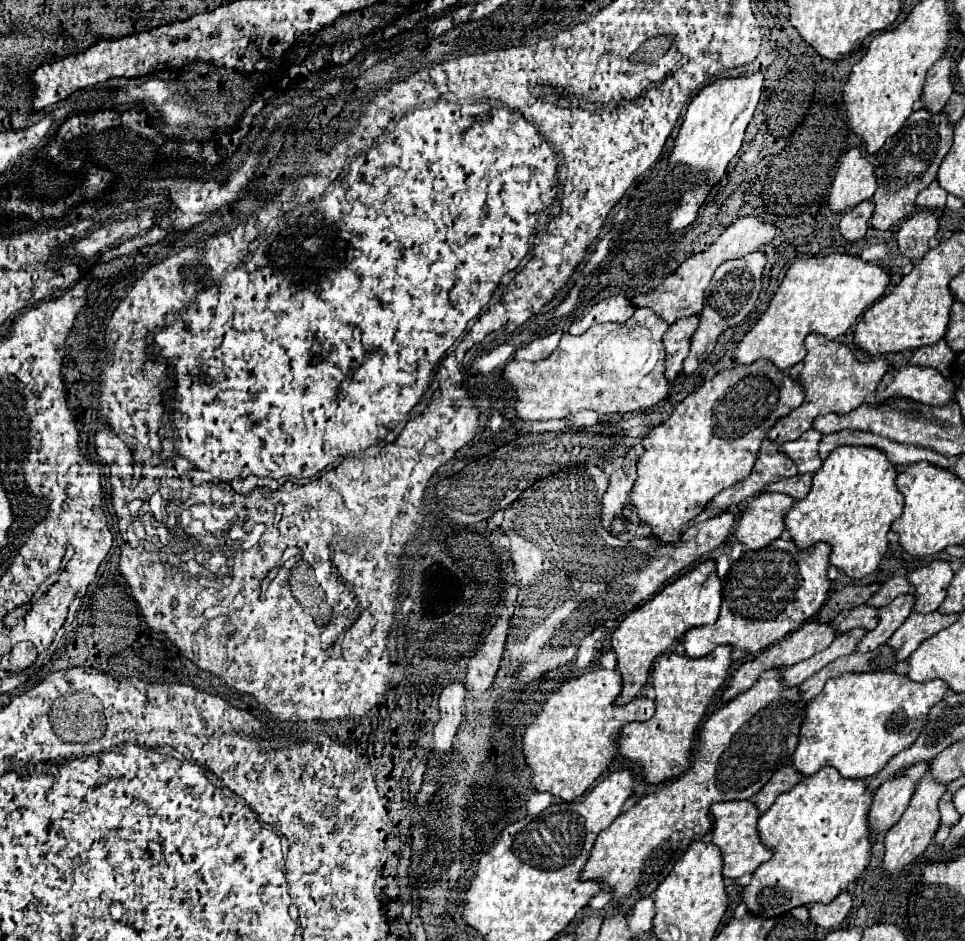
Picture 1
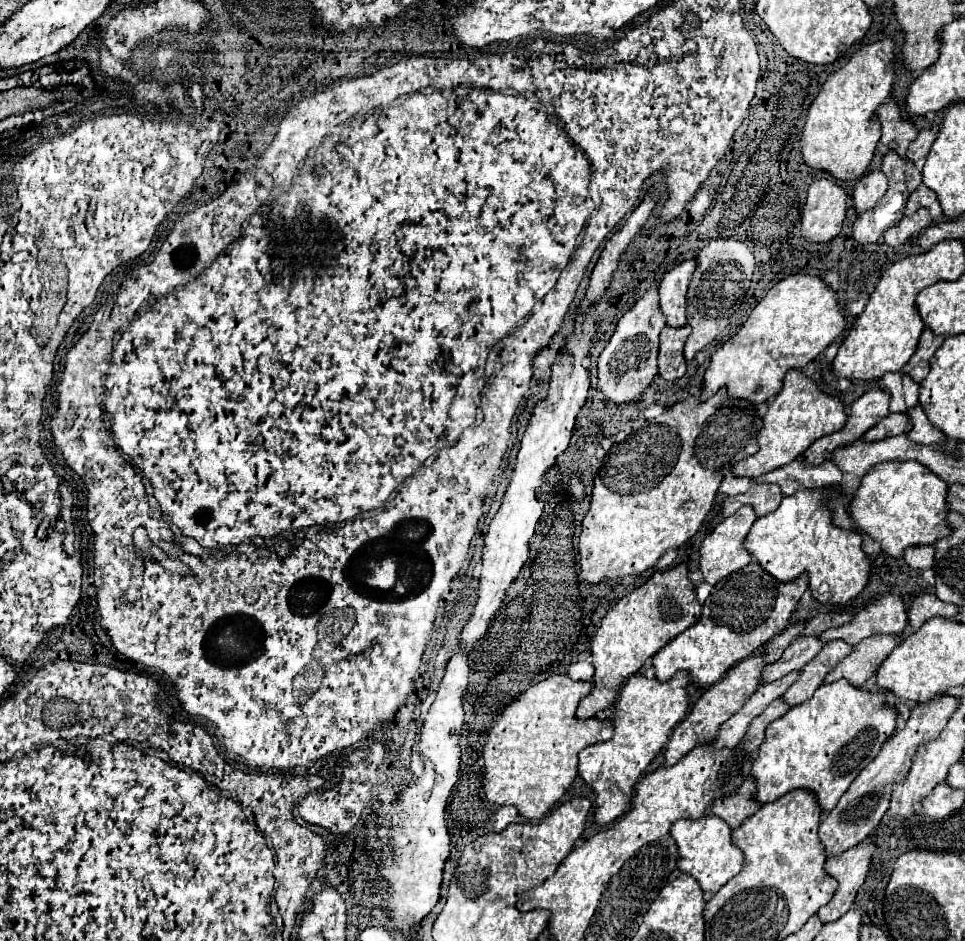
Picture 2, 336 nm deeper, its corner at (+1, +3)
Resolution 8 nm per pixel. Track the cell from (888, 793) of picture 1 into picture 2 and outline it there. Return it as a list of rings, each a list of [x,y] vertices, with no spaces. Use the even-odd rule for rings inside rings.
[[[864,840],[858,846],[842,852],[840,856],[832,856],[824,862],[826,874],[838,880],[838,890],[832,896],[830,904],[818,910],[818,918],[824,924],[838,920],[846,910],[852,908],[856,892],[866,880],[874,850],[876,846],[870,840]]]

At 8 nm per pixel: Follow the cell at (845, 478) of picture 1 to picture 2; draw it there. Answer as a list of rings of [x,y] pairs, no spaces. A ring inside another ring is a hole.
[[[802,490],[786,496],[776,512],[752,524],[744,538],[744,548],[752,554],[752,560],[778,582],[790,582],[806,572],[814,600],[842,606],[856,598],[866,586],[870,560],[862,552],[862,536],[858,532],[846,532],[832,524],[830,510],[824,504],[826,496],[828,490]]]

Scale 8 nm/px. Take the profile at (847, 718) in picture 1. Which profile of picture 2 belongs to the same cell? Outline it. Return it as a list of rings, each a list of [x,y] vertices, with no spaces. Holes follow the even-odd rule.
[[[846,680],[822,684],[812,698],[792,706],[782,718],[774,720],[766,728],[764,742],[758,748],[758,756],[752,760],[752,776],[756,780],[754,800],[766,804],[778,800],[782,794],[790,790],[806,788],[816,794],[822,812],[830,812],[838,804],[846,788],[854,782],[854,778],[874,760],[874,756],[880,752],[882,744],[894,734],[894,730],[896,730],[896,710],[884,702],[882,692],[878,694],[864,692],[846,684]]]

